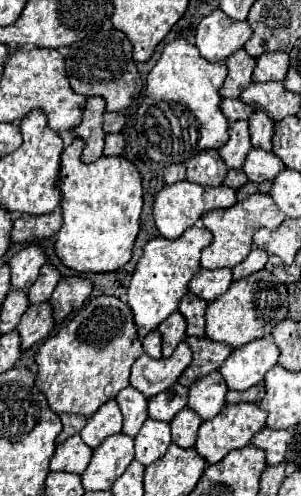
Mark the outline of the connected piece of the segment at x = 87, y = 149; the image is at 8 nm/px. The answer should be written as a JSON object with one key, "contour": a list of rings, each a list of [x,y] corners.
{"contour":[[[88,97],[82,121],[72,129],[74,137],[84,141],[84,151],[80,157],[84,163],[92,163],[102,157],[102,147],[104,147],[102,115],[104,115],[104,99]]]}

